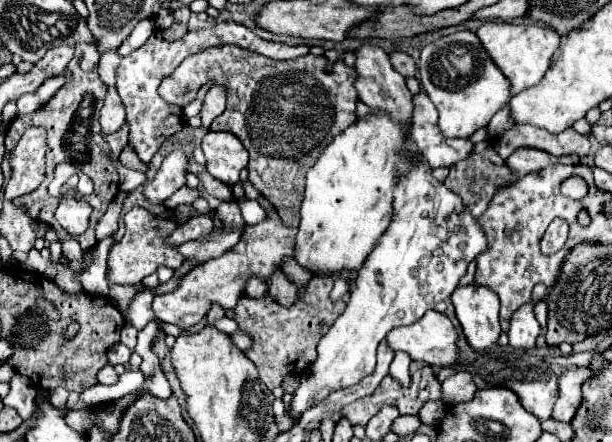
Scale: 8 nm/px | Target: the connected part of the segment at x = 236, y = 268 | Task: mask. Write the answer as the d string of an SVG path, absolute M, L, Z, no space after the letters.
M263 195L259 197L259 203L265 209L267 217L257 225L245 225L241 239L235 247L231 247L229 251L225 251L217 259L209 259L209 261L193 267L193 271L189 271L183 277L183 283L179 285L177 291L155 295L153 311L159 317L159 321L195 325L209 311L211 303L219 303L225 309L233 309L237 305L239 297L245 293L247 281L251 277L257 277L261 281L269 281L269 279L273 279L275 273L281 271L281 263L285 257L295 259L297 229L283 227L275 207Z

